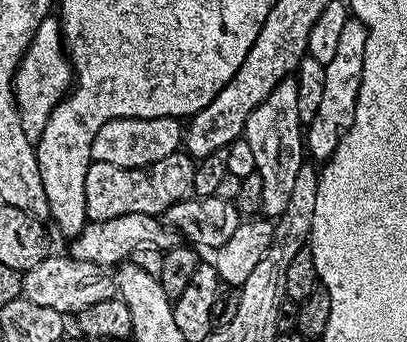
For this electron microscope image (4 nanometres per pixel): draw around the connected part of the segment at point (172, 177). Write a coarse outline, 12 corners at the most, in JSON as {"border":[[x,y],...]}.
{"border":[[177,153],[149,167],[91,163],[93,223],[163,216],[193,194],[196,163]]}

